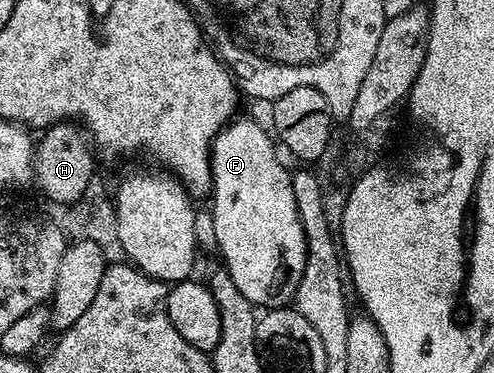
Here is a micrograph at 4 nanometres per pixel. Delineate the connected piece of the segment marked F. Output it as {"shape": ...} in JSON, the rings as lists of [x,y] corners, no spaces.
{"shape":[[[241,117],[232,120],[211,143],[209,197],[215,200],[211,205],[211,221],[215,224],[215,241],[223,256],[222,264],[233,283],[237,283],[237,291],[241,291],[251,305],[271,310],[294,302],[301,271],[305,271],[307,244],[297,215],[297,199],[293,199],[291,173],[275,154],[272,134],[268,130],[267,134],[257,122]]]}

